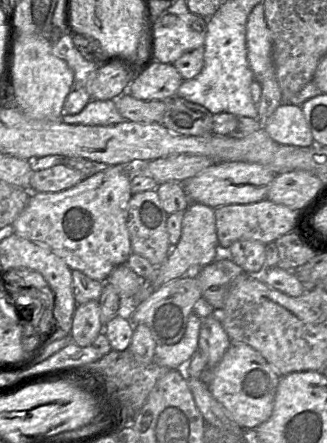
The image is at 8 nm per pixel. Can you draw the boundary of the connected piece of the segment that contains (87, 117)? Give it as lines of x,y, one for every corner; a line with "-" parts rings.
116,99
90,100
77,114
63,114
61,121
72,125
109,126
125,121
117,110

